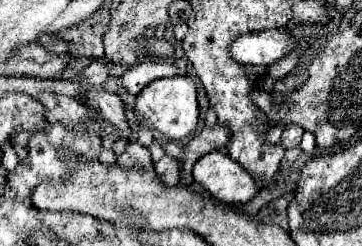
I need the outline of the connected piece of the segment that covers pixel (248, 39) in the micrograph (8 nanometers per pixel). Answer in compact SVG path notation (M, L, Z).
M269 29L259 33L245 33L237 37L229 47L229 57L241 65L271 65L281 59L293 43L285 29Z

